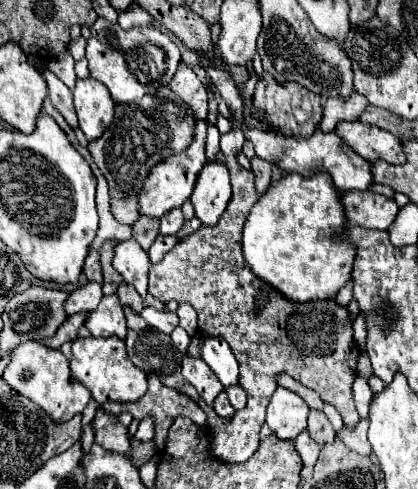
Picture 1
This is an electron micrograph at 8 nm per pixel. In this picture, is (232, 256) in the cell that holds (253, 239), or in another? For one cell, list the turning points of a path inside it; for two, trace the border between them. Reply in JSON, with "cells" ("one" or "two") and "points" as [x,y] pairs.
{"cells":"two","points":[[259,195],[259,200],[250,208],[244,222],[242,238],[243,255],[251,266],[252,272],[278,290]]}

